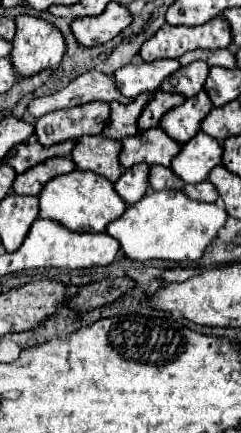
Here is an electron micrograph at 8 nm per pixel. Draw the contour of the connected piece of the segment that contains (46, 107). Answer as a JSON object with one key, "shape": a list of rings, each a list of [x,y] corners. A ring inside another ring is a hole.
{"shape":[[[88,71],[80,77],[76,77],[68,87],[64,87],[62,91],[56,91],[48,97],[36,97],[30,101],[28,105],[28,113],[32,117],[42,117],[54,109],[66,109],[66,107],[76,107],[76,105],[84,105],[90,101],[104,101],[104,103],[112,103],[112,101],[122,101],[128,103],[130,99],[122,97],[120,91],[114,87],[114,79],[98,73],[98,71]]]}

